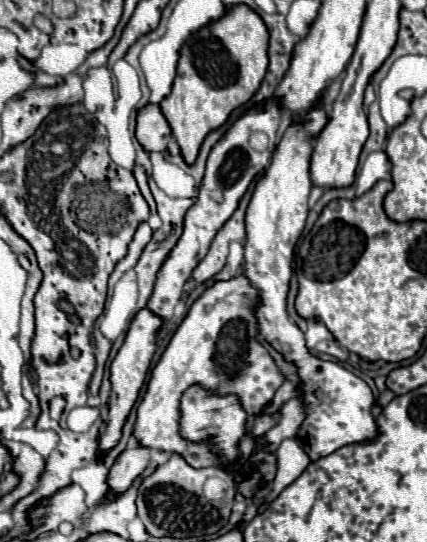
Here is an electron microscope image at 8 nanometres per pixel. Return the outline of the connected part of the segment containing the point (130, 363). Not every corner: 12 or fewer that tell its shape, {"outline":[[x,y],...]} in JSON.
{"outline":[[136,313],[110,365],[108,451],[144,385],[162,319]]}

